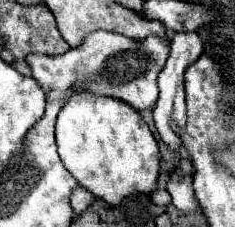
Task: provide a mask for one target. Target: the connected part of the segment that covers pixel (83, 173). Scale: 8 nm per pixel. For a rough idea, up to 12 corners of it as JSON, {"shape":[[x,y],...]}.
{"shape":[[76,91],[64,167],[110,205],[154,193],[158,143],[138,111]]}

